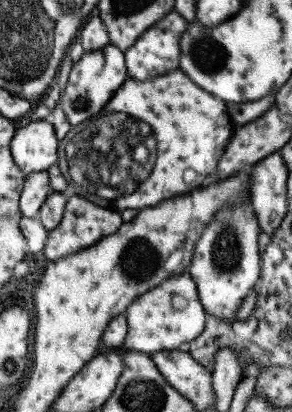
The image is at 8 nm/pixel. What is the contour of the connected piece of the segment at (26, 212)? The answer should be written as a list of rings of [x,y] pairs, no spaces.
[[[46,171],[27,174],[18,199],[23,217],[35,218],[43,200],[49,195],[49,180]]]

